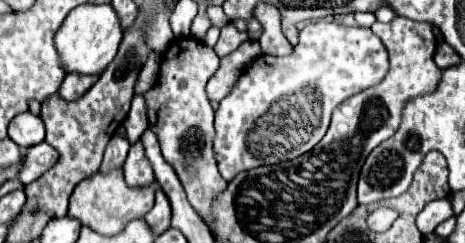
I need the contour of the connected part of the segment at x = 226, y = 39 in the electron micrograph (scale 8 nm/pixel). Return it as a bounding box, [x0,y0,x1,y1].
[215,23,249,57]

